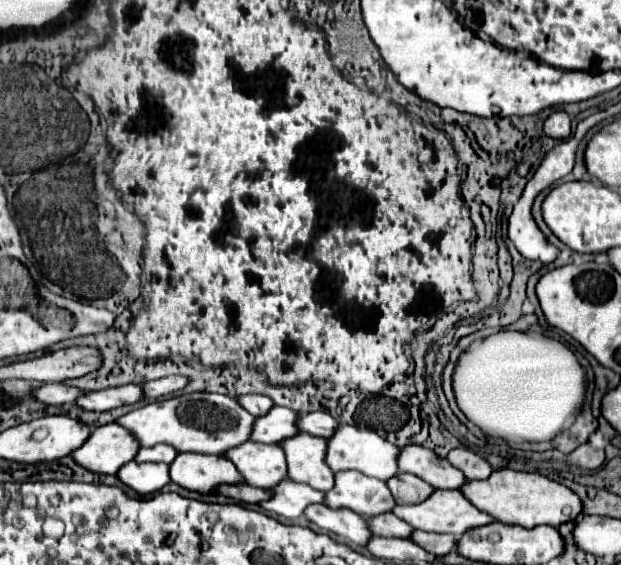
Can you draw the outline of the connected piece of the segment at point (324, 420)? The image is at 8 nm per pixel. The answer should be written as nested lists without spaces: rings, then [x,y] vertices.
[[[308,412],[308,414],[298,414],[298,430],[308,432],[312,436],[322,436],[330,438],[334,434],[338,422],[326,414],[326,412]]]

